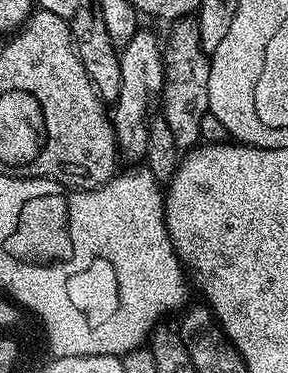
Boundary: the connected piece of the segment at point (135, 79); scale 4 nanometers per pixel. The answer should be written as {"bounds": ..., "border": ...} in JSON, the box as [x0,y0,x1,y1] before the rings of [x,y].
{"bounds":[109,29,163,160],"border":[[[140,29],[129,41],[129,45],[121,48],[121,89],[119,100],[113,104],[109,118],[115,130],[115,145],[120,156],[127,159],[142,160],[147,153],[147,128],[149,116],[152,114],[151,102],[163,90],[163,47],[161,39],[147,29]]]}

